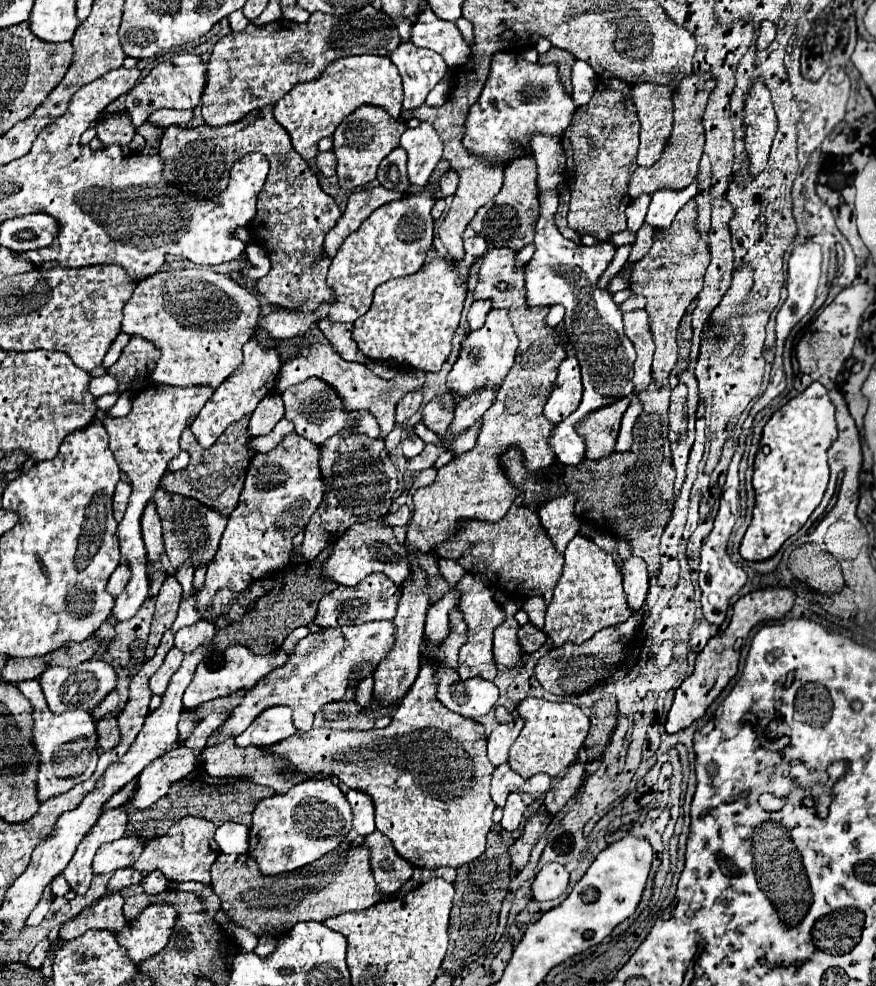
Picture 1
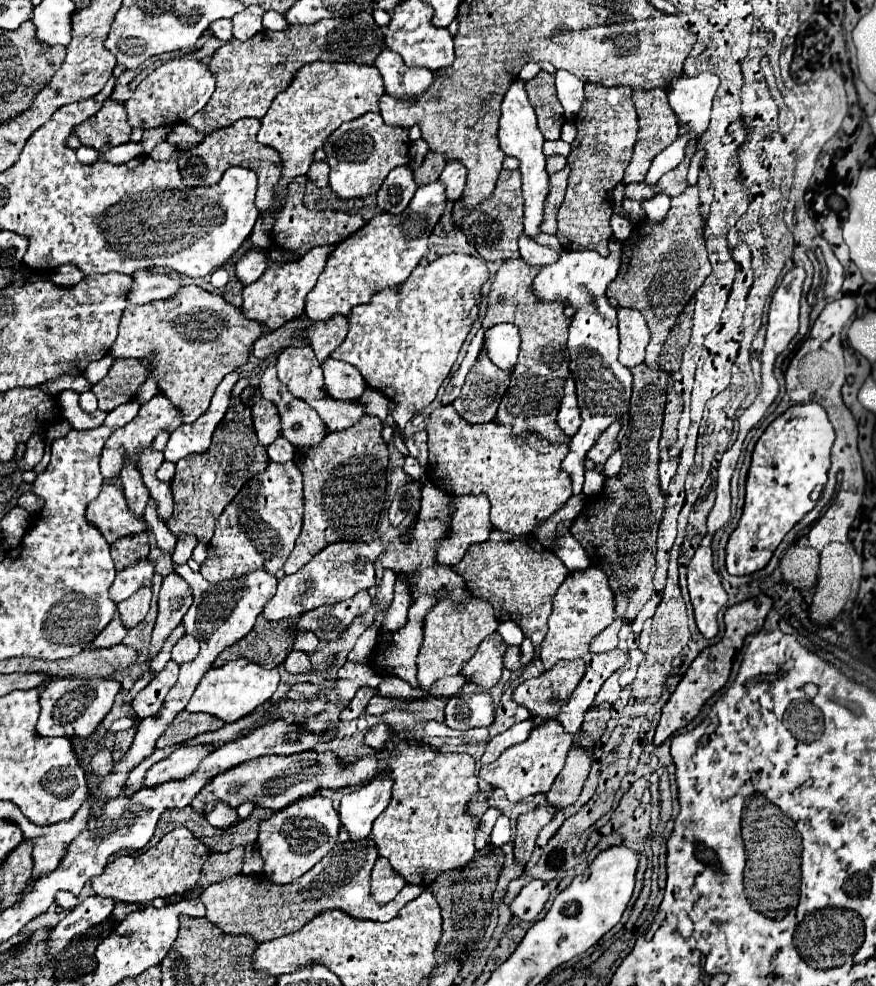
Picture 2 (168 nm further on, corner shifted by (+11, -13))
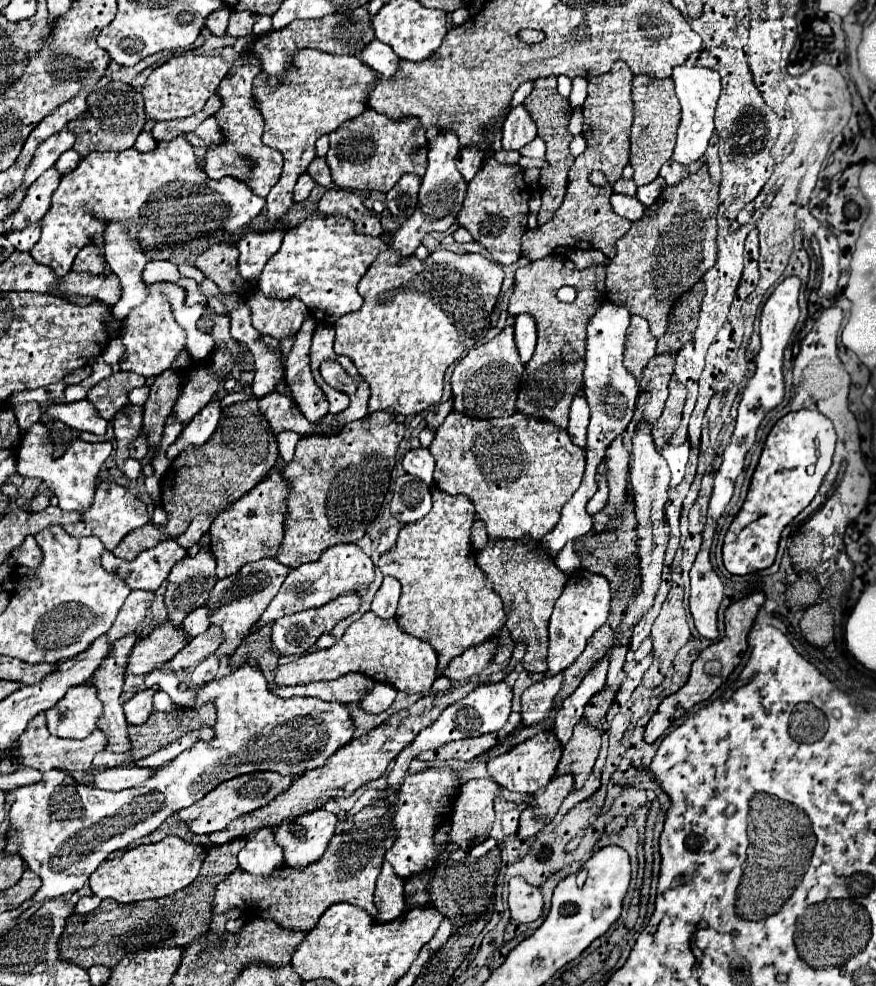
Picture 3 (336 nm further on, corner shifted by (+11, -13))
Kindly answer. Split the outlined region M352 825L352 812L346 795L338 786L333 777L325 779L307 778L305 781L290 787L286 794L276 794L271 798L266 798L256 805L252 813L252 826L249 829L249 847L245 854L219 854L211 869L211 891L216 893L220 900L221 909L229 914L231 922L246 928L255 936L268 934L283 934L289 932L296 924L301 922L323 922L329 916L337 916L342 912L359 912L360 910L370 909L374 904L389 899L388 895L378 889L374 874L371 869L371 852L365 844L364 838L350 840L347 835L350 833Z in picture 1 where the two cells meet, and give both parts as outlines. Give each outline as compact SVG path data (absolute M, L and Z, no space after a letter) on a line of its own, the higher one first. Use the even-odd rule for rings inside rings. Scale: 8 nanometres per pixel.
M333 777L307 778L290 787L286 794L276 794L256 805L249 829L247 854L265 876L277 876L306 867L329 854L350 833L352 812L346 795Z
M364 838L344 839L337 848L322 856L306 867L297 871L286 872L277 876L265 876L258 864L249 854L219 854L211 869L211 891L220 900L221 909L229 914L231 922L246 928L255 936L283 934L289 932L301 922L323 922L329 916L337 916L342 912L359 912L370 909L374 904L389 899L388 895L378 889L371 869L371 852Z

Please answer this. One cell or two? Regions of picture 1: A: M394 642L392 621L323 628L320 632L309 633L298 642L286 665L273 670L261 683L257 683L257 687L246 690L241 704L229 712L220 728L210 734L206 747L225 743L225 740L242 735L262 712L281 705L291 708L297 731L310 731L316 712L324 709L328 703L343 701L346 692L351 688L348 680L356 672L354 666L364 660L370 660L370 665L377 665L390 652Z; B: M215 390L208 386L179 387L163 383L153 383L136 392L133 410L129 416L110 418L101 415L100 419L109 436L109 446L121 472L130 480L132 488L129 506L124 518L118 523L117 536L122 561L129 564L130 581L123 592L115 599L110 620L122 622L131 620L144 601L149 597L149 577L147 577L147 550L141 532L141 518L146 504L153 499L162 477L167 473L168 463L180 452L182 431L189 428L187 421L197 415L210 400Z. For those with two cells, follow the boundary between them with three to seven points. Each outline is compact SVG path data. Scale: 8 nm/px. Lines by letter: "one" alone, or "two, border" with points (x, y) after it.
A: one
B: one

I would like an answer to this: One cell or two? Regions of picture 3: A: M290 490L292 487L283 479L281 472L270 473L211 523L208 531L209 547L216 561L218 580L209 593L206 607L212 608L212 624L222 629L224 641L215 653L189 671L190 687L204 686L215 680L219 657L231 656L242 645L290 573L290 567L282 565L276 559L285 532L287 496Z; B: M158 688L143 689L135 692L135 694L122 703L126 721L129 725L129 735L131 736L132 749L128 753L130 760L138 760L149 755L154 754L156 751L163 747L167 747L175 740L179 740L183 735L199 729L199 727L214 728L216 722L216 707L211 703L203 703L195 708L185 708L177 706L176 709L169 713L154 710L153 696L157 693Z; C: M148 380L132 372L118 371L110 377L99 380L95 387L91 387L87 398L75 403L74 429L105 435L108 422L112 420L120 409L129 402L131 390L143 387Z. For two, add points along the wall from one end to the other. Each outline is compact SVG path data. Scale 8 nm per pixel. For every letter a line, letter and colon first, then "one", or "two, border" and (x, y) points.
A: two, border (275, 558), (264, 556), (247, 562), (234, 574), (218, 579)
B: two, border (154, 710), (148, 715), (145, 722), (129, 725)
C: two, border (85, 399), (92, 405), (95, 412), (106, 421)

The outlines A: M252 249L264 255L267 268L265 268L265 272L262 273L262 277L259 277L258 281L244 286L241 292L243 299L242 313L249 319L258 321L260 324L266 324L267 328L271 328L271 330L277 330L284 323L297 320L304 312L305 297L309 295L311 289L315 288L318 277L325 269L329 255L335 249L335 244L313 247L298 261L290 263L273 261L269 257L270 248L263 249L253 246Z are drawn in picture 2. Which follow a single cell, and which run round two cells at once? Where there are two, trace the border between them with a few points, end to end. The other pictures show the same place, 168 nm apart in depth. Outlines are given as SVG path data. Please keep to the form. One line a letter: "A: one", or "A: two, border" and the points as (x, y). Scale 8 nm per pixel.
A: one

